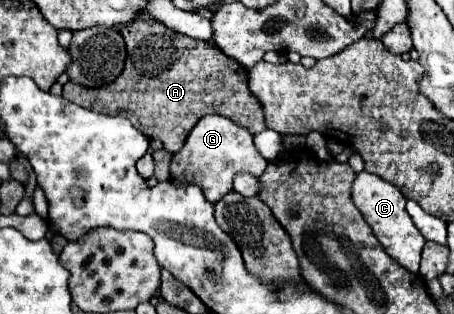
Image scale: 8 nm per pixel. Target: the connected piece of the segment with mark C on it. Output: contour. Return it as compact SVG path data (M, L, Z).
M364 170L354 180L352 200L354 200L356 208L362 212L364 220L372 226L374 236L378 238L378 242L382 244L386 254L390 258L394 258L398 264L402 264L404 268L408 268L410 272L416 274L418 268L420 268L420 254L422 254L422 248L424 248L426 240L418 232L418 228L414 226L412 218L408 216L408 212L406 212L406 198L400 194L400 190L394 188L392 184L388 184L386 180L380 180L380 176L368 174Z

